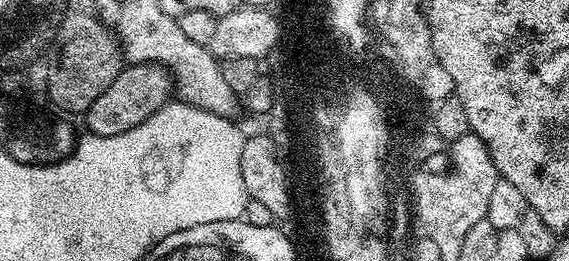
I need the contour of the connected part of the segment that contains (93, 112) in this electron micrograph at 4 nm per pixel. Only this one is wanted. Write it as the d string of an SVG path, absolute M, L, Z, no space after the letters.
M129 64L122 67L115 82L111 82L111 86L107 86L107 90L103 90L103 94L99 94L99 98L95 98L91 106L87 106L83 113L83 120L89 127L86 129L95 136L123 134L139 126L139 122L151 118L151 114L155 114L165 104L170 103L174 92L173 77L161 65Z

